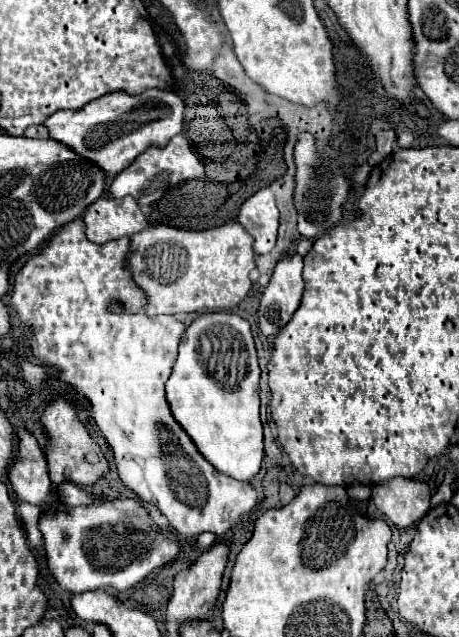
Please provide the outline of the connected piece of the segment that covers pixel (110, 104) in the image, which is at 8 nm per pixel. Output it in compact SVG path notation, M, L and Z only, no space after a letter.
M148 89L140 97L108 93L76 111L58 111L44 123L50 139L66 145L80 157L98 165L108 177L126 169L150 145L166 145L184 127L184 101L174 91Z

